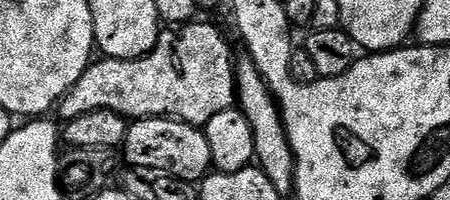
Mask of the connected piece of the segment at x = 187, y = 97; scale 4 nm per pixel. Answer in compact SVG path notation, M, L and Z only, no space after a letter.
M197 23L162 31L157 45L137 60L94 59L79 82L62 98L59 105L62 121L68 122L79 118L79 114L91 114L95 110L111 110L130 121L167 116L170 120L204 126L215 114L234 107L235 55L215 25Z

